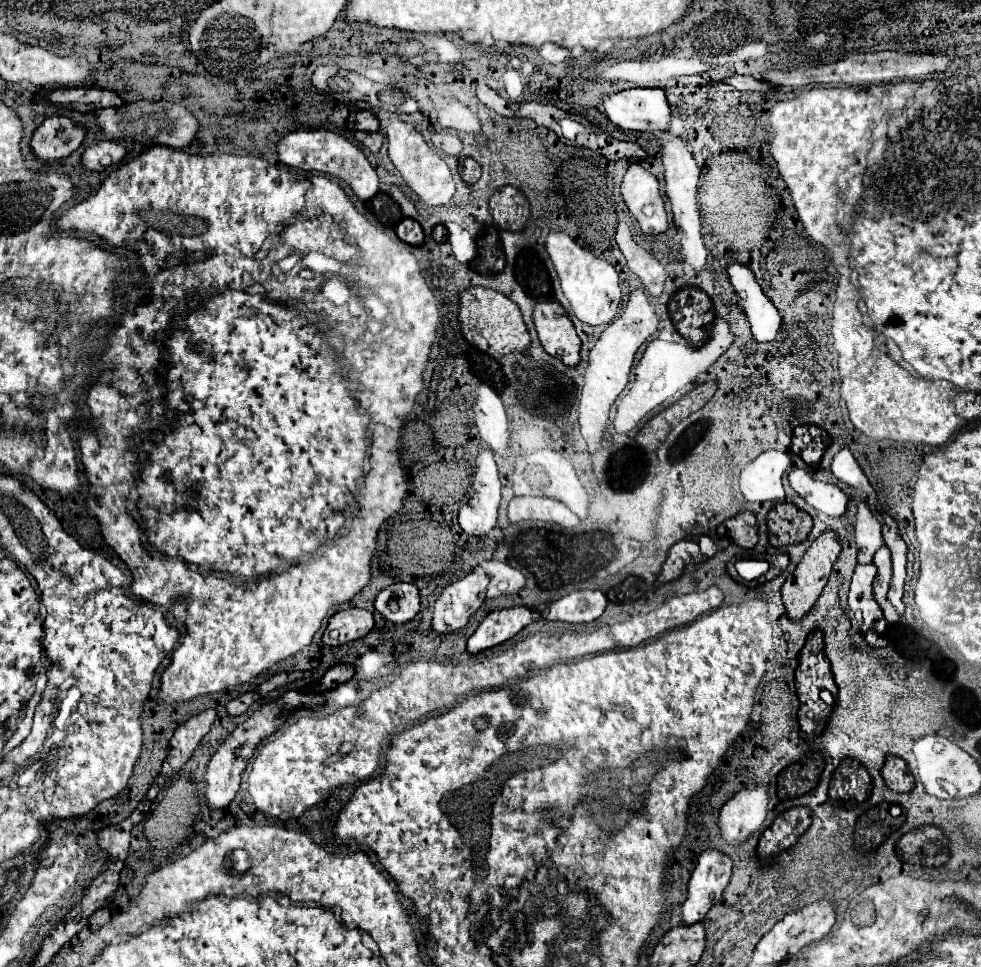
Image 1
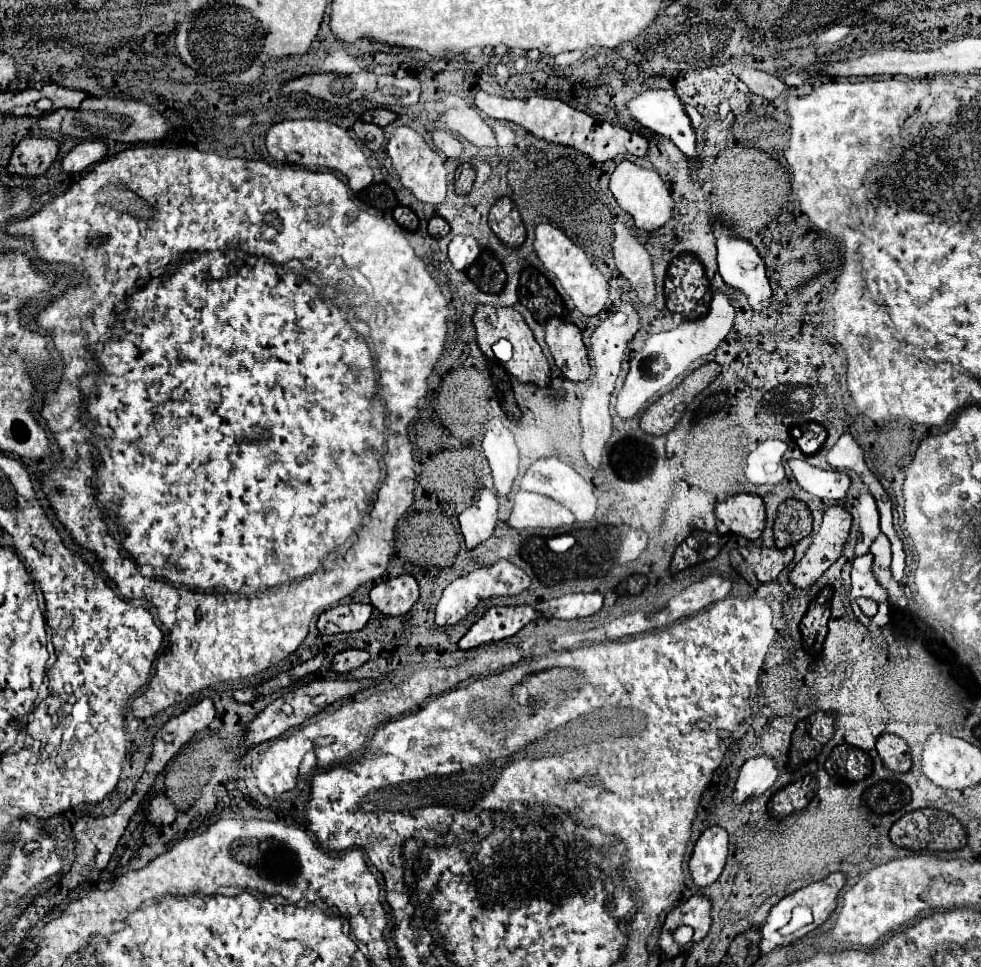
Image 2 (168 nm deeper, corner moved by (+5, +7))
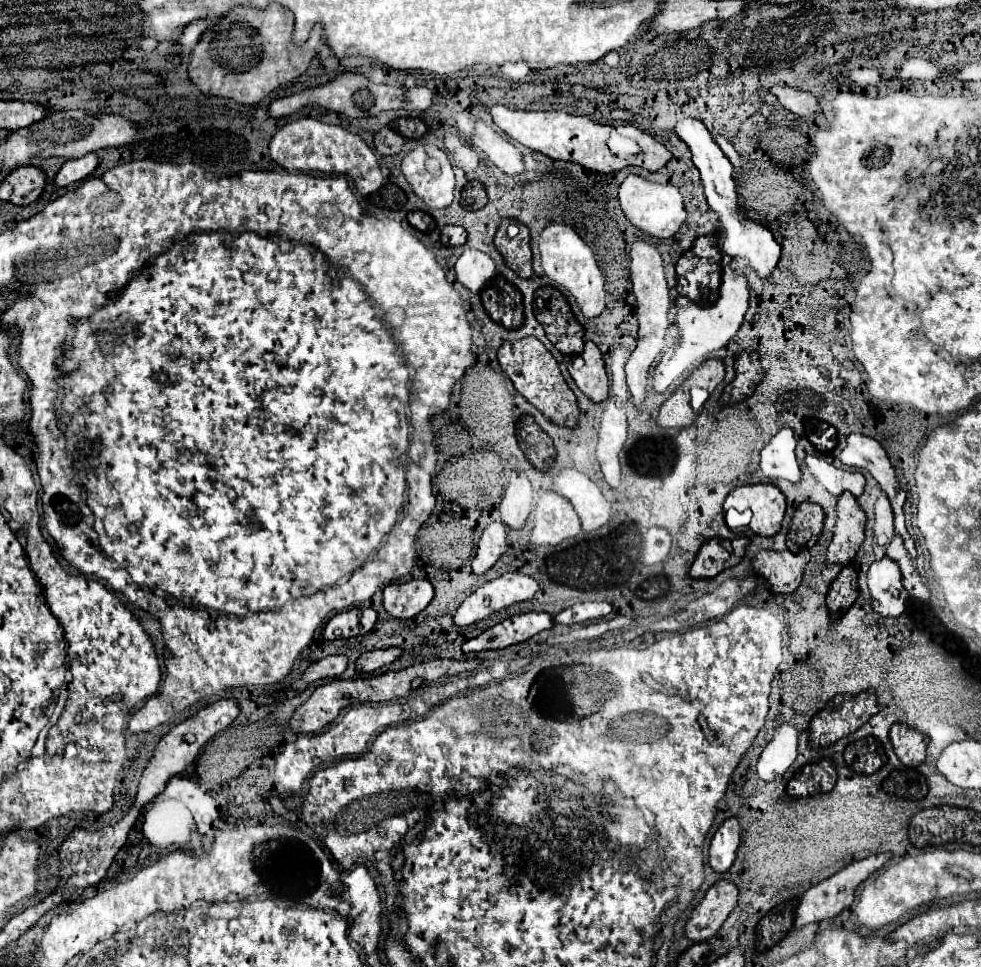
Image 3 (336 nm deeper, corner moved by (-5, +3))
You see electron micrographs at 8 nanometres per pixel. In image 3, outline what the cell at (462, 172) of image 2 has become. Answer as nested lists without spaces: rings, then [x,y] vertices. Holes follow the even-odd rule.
[[[472,181],[466,189],[464,189],[464,199],[462,199],[462,205],[470,211],[476,211],[476,209],[482,209],[486,205],[488,197],[486,197],[486,189],[484,185],[480,185],[478,181]]]

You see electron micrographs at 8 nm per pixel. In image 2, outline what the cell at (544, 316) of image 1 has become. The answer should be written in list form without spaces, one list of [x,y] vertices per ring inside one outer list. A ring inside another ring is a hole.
[[[558,317],[548,319],[546,323],[546,343],[550,353],[562,373],[570,381],[586,381],[590,377],[588,353],[582,343],[580,329]]]

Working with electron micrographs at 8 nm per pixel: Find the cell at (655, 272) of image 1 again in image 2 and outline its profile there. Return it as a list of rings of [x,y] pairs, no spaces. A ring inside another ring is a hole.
[[[622,223],[614,225],[614,233],[616,233],[616,239],[612,247],[614,247],[614,259],[616,259],[618,271],[622,273],[622,277],[628,279],[640,303],[652,305],[656,289],[654,289],[652,261],[646,247],[634,235],[630,235]]]

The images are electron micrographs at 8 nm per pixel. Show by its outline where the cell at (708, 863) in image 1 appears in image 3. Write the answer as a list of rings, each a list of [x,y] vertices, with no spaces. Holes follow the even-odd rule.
[[[726,819],[720,829],[714,833],[710,849],[708,849],[708,863],[716,873],[726,873],[734,859],[736,859],[736,849],[740,845],[740,827],[738,819]]]

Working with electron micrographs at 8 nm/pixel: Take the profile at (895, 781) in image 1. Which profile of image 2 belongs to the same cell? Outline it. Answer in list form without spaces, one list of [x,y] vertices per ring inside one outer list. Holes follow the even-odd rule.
[[[884,733],[876,741],[876,749],[884,761],[884,765],[896,773],[910,771],[910,749],[902,737],[896,737],[892,733]]]

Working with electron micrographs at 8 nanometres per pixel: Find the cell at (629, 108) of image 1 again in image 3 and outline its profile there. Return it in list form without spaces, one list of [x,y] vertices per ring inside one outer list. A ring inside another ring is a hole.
[[[684,117],[682,121],[676,123],[674,133],[688,145],[688,149],[692,153],[692,161],[694,161],[696,169],[700,171],[700,179],[704,185],[708,205],[714,213],[718,213],[720,225],[724,229],[724,243],[722,243],[724,253],[730,257],[740,257],[748,267],[752,267],[758,273],[760,279],[770,279],[780,261],[780,245],[774,241],[772,233],[766,227],[762,227],[754,221],[748,221],[744,217],[744,213],[740,211],[736,185],[732,179],[732,175],[734,175],[732,163],[726,159],[726,155],[716,145],[716,141],[712,139],[712,135],[708,133],[708,129],[704,127],[704,123],[700,119]]]

